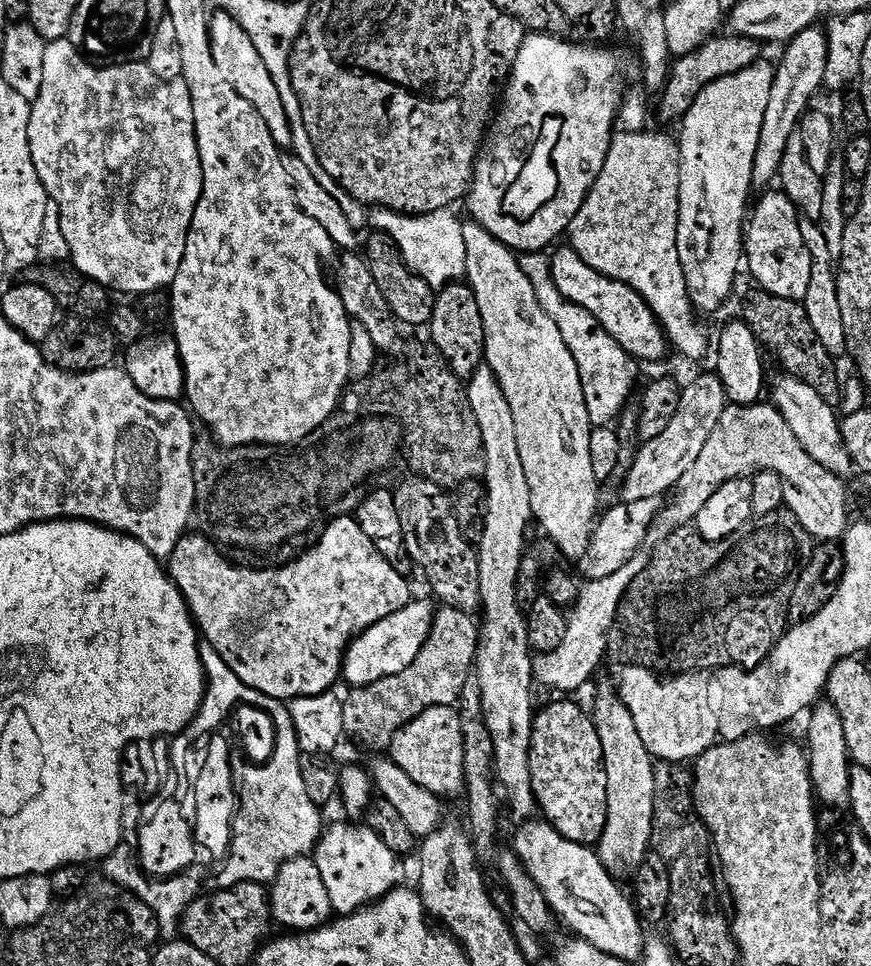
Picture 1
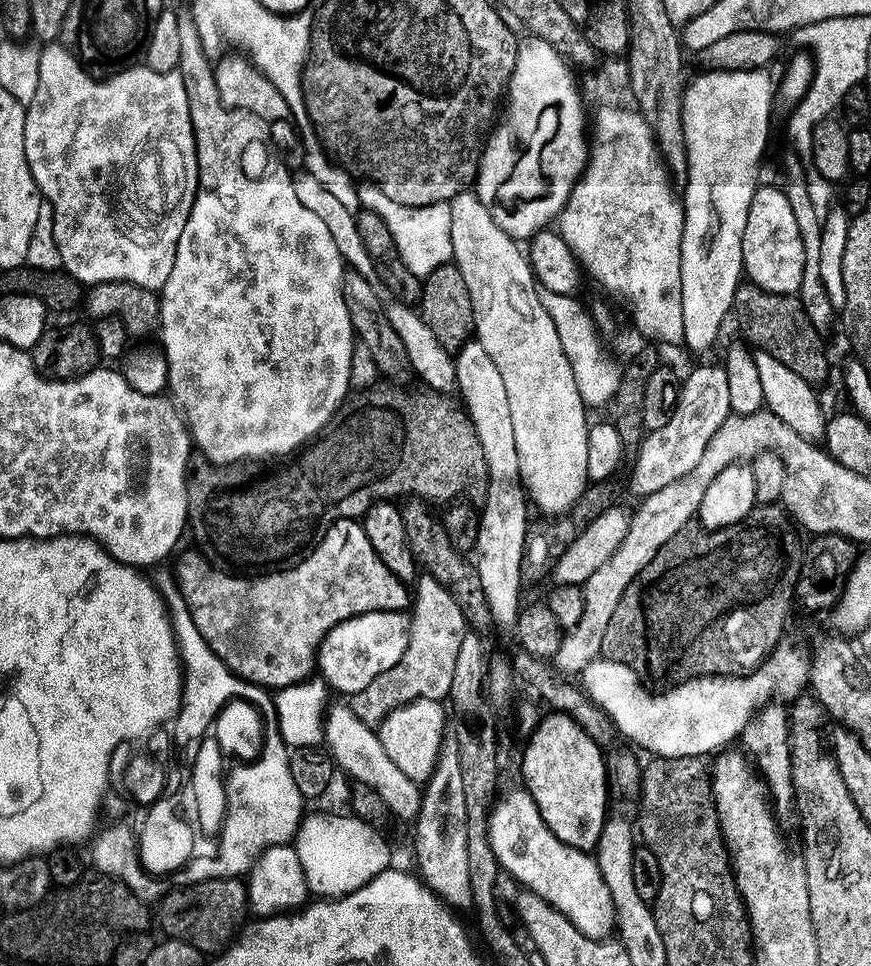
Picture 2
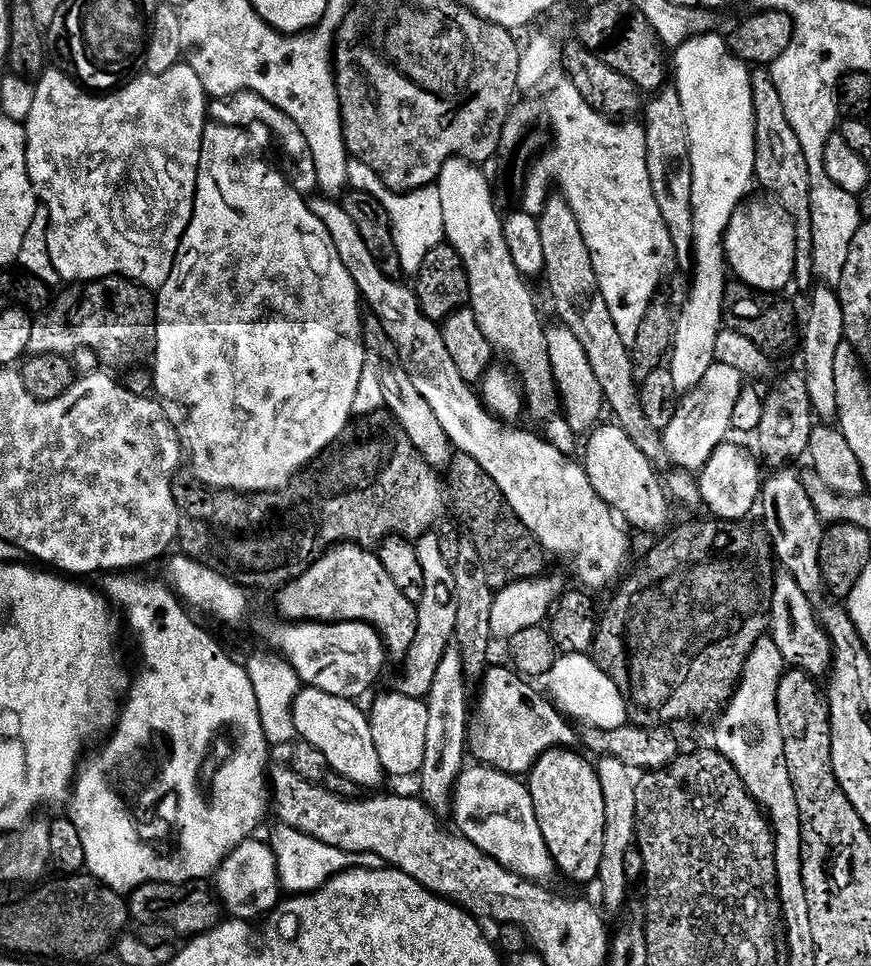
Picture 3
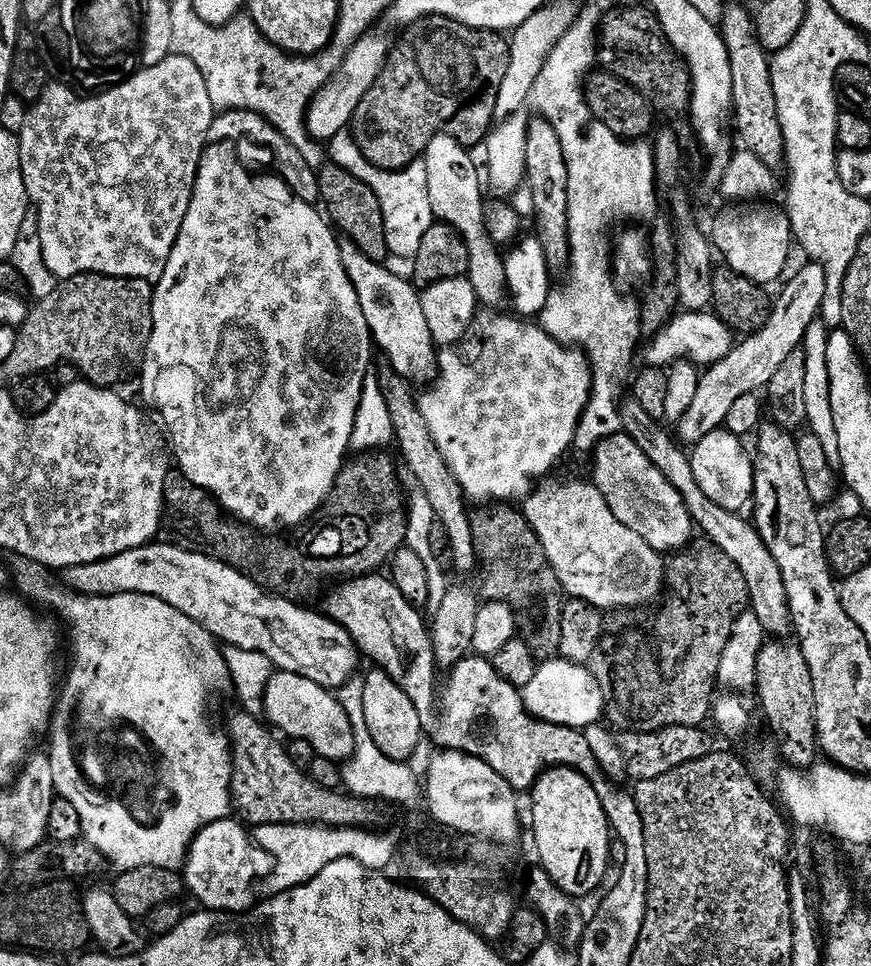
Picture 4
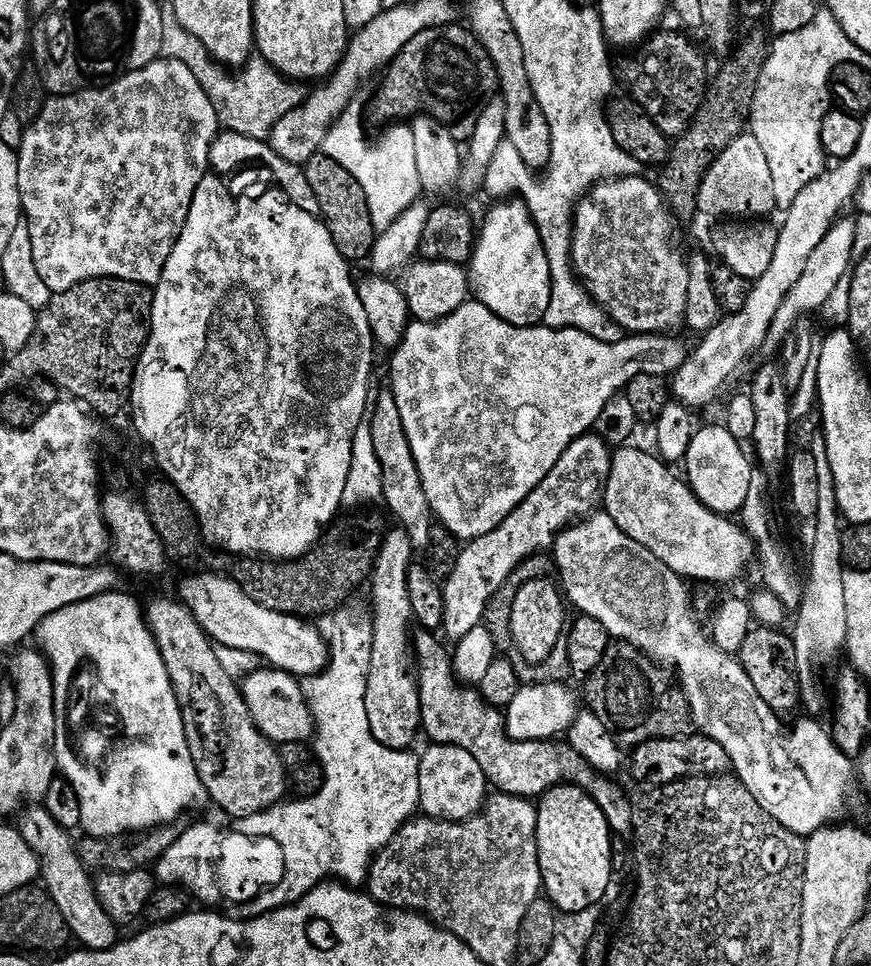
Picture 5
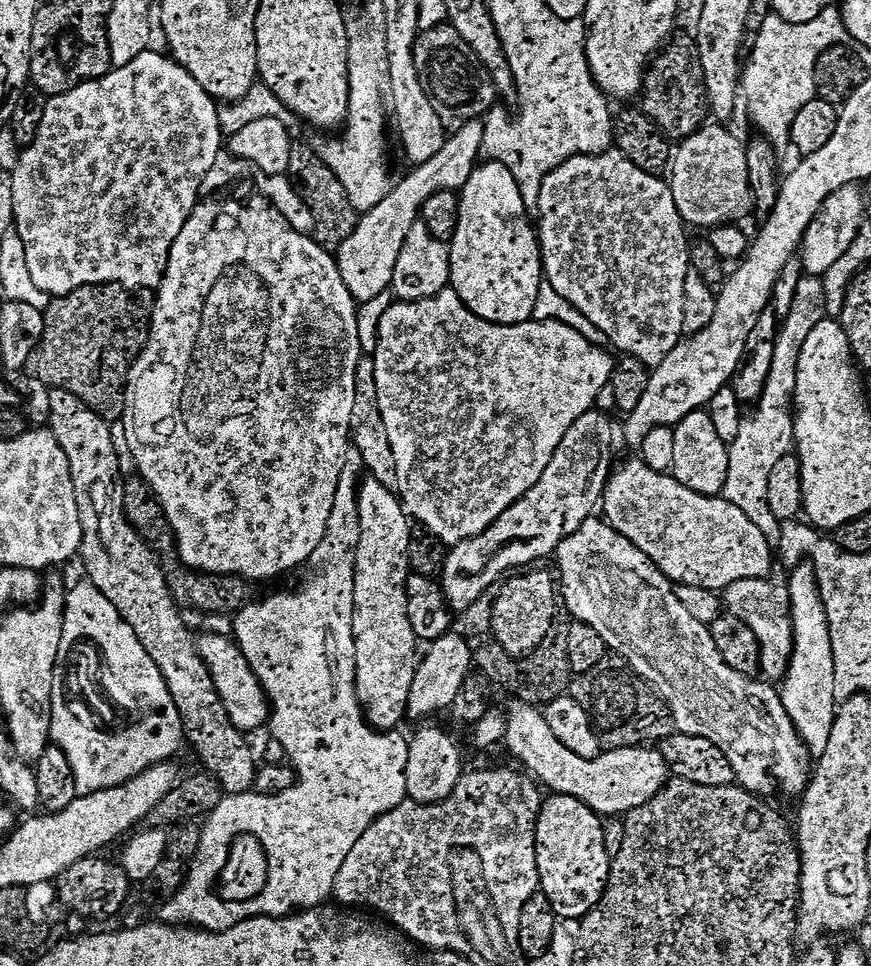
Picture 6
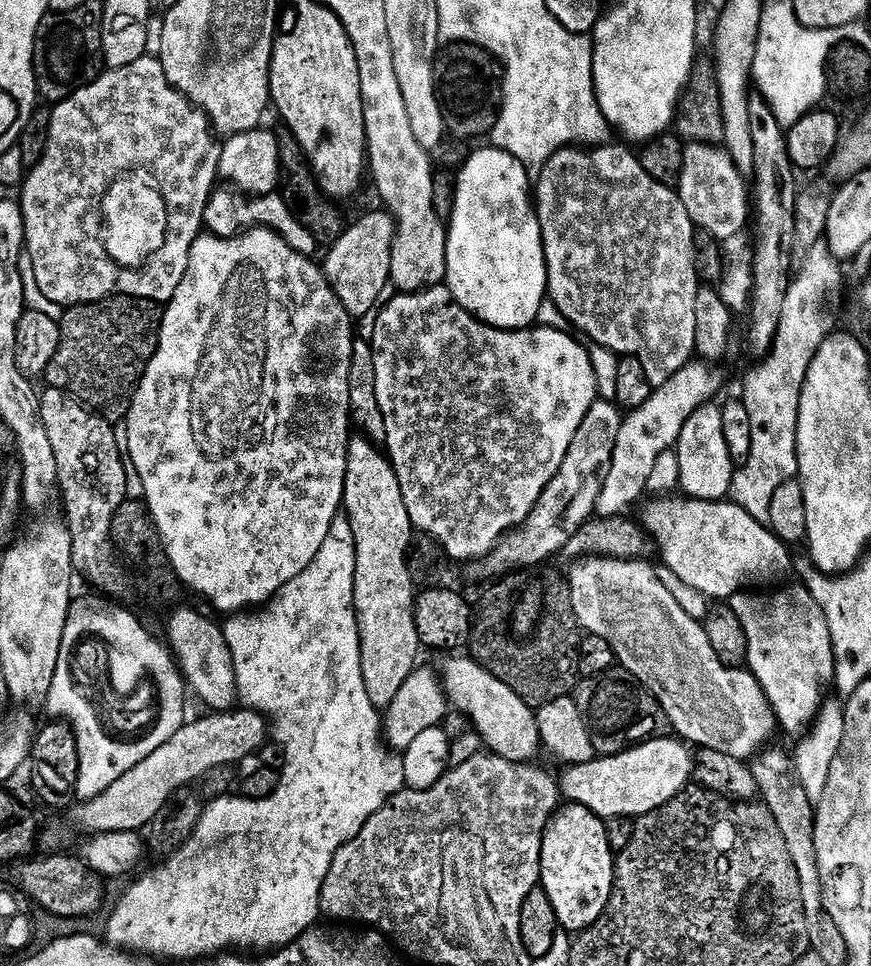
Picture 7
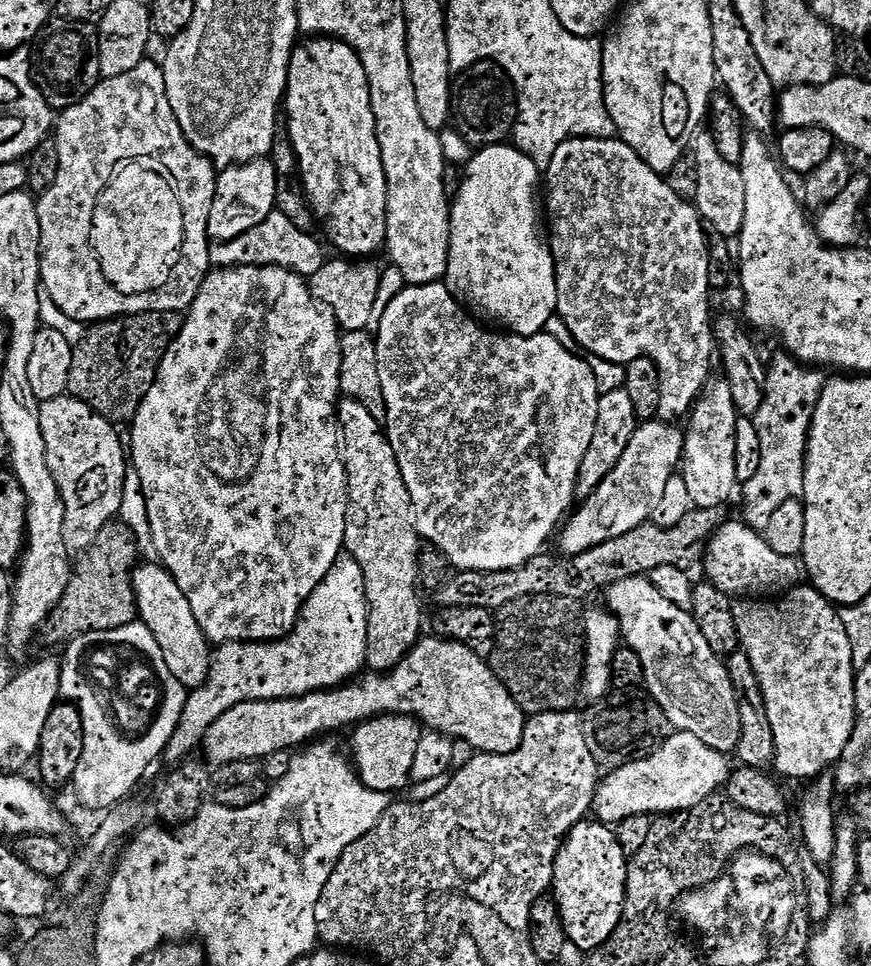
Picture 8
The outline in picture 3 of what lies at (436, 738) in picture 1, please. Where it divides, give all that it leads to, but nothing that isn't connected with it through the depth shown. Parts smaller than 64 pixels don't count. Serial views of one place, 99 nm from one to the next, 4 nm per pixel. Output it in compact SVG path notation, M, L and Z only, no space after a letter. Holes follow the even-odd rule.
M389 690L372 704L368 716L370 730L374 734L374 747L378 749L378 758L385 773L392 776L415 777L422 770L426 758L426 725L428 705L421 697L403 696L395 690Z

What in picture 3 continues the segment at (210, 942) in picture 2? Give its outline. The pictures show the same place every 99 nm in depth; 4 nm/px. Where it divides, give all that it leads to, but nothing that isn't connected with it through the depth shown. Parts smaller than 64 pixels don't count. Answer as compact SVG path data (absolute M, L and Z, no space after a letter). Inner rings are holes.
M194 880L188 884L148 883L132 892L130 916L137 925L162 923L173 927L177 937L191 938L201 936L221 923L222 905L213 885L204 880Z

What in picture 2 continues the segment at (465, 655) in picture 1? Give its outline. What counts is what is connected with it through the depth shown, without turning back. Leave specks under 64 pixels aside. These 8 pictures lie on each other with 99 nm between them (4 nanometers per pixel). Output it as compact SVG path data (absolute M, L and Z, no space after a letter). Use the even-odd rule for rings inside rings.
M431 574L421 575L414 588L414 607L410 612L409 645L405 657L398 666L374 679L366 690L351 697L352 712L358 714L362 722L379 726L402 706L410 706L419 700L447 701L454 686L459 647L469 626L462 606L458 606L452 591Z

